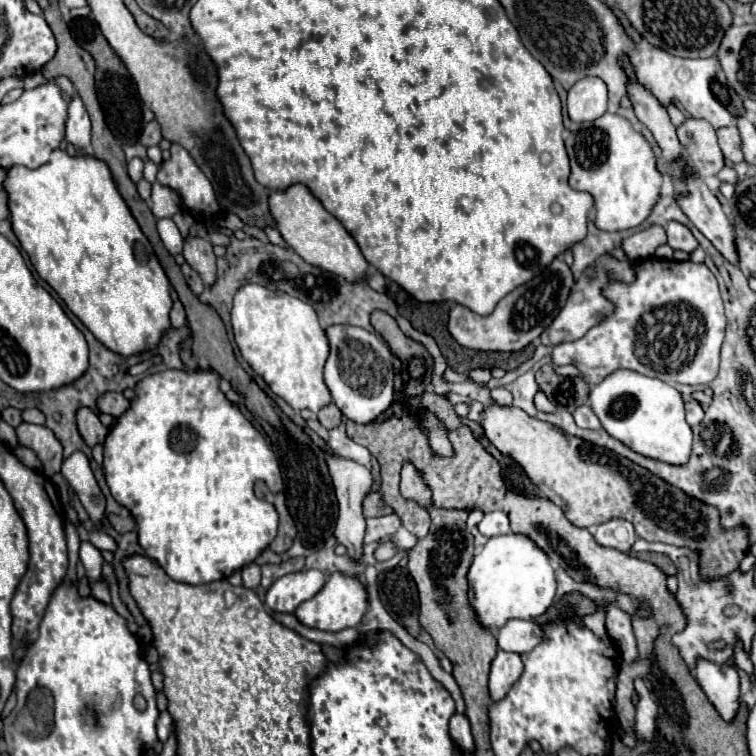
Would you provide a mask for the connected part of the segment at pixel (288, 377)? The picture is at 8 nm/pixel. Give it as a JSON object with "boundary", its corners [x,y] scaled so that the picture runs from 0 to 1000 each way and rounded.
{"boundary":[[[323,376],[310,392],[307,434],[323,476],[357,516],[376,526],[389,542],[407,540],[421,545],[439,532],[437,516],[426,500],[437,455],[410,402],[378,386],[360,386],[344,376]]]}

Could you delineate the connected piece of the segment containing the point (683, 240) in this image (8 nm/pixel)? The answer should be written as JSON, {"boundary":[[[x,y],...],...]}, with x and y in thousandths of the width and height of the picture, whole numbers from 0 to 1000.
{"boundary":[[[884,294],[881,296],[881,310],[884,310],[884,323],[892,331],[905,331],[905,333],[915,333],[923,325],[923,317],[915,312],[915,307],[899,296],[899,294]]]}

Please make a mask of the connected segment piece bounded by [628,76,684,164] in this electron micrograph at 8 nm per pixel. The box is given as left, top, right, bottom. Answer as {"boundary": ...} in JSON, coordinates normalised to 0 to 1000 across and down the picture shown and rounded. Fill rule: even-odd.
{"boundary":[[[833,101],[833,116],[831,116],[831,130],[836,132],[839,148],[844,159],[862,175],[868,190],[876,198],[876,209],[881,217],[892,217],[899,209],[905,209],[905,201],[899,196],[899,185],[894,180],[894,167],[886,161],[886,153],[881,143],[839,103]]]}

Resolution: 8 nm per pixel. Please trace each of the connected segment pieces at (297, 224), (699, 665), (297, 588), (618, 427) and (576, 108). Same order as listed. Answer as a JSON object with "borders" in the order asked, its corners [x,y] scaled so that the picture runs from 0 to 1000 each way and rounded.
{"borders":[[[[386,243],[378,251],[357,251],[354,270],[373,315],[407,349],[455,365],[460,373],[481,368],[487,347],[481,344],[474,323],[458,307],[458,302],[437,280],[429,278],[429,272],[418,265],[418,259],[413,259],[413,254],[402,243]]],[[[923,868],[918,881],[918,894],[937,921],[937,926],[944,931],[944,937],[952,942],[958,952],[968,952],[976,939],[976,892],[971,881],[947,878],[937,870]]],[[[421,754],[378,759],[357,775],[352,786],[352,802],[360,810],[386,812],[394,804],[394,799],[410,794],[429,775],[429,770],[431,762]]],[[[817,489],[780,516],[778,534],[794,553],[799,569],[844,601],[884,614],[905,614],[913,606],[915,571],[905,556],[899,519],[892,511],[836,489]]],[[[770,103],[751,119],[751,153],[757,161],[783,161],[802,148],[802,111],[794,103]]]]}

